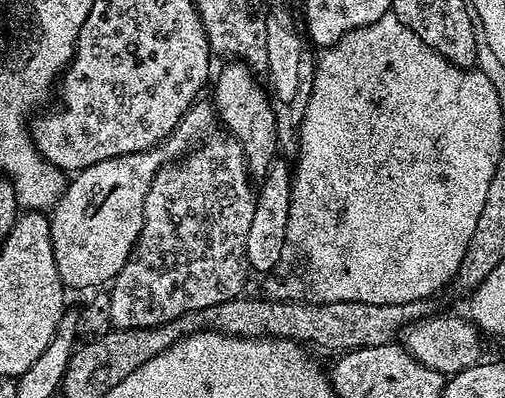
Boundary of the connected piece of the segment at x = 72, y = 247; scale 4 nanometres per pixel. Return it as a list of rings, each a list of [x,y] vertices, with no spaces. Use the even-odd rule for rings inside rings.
[[[200,100],[187,111],[179,127],[154,150],[101,160],[78,171],[72,177],[75,179],[66,183],[62,198],[49,214],[53,260],[57,260],[57,272],[64,287],[90,291],[115,281],[121,268],[125,268],[125,260],[129,260],[143,227],[145,196],[153,184],[153,176],[168,162],[188,153],[204,137],[203,130],[216,122],[212,103]]]

